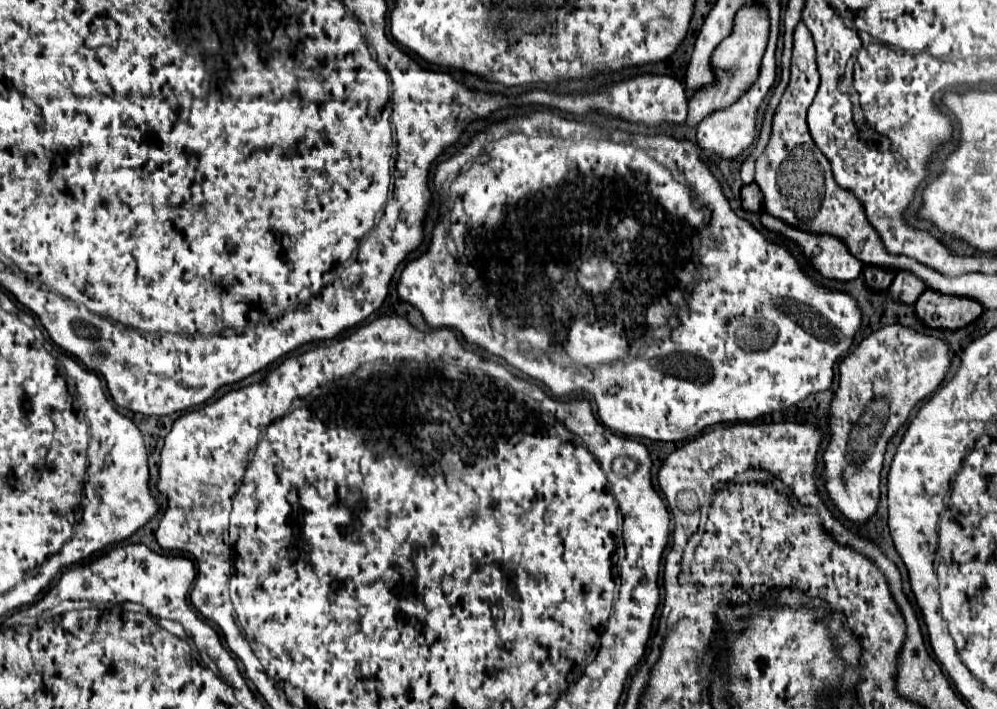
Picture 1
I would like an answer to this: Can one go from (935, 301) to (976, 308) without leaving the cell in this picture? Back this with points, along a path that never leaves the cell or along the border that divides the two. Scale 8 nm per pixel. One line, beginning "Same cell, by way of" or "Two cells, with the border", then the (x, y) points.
Same cell, by way of (944, 303)

